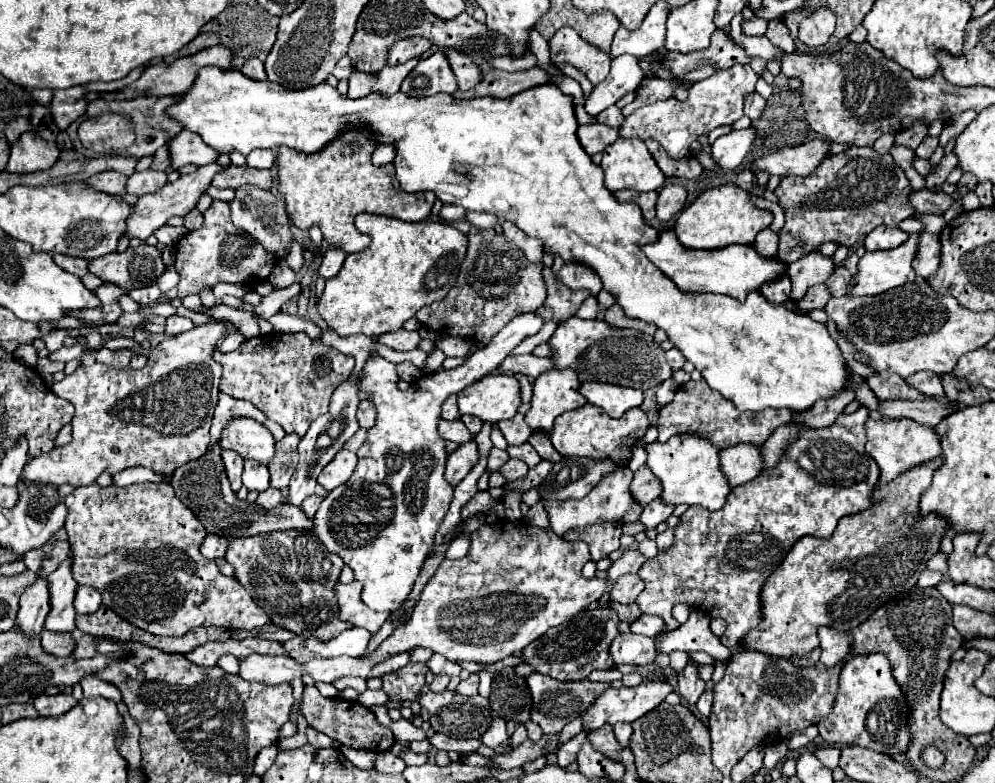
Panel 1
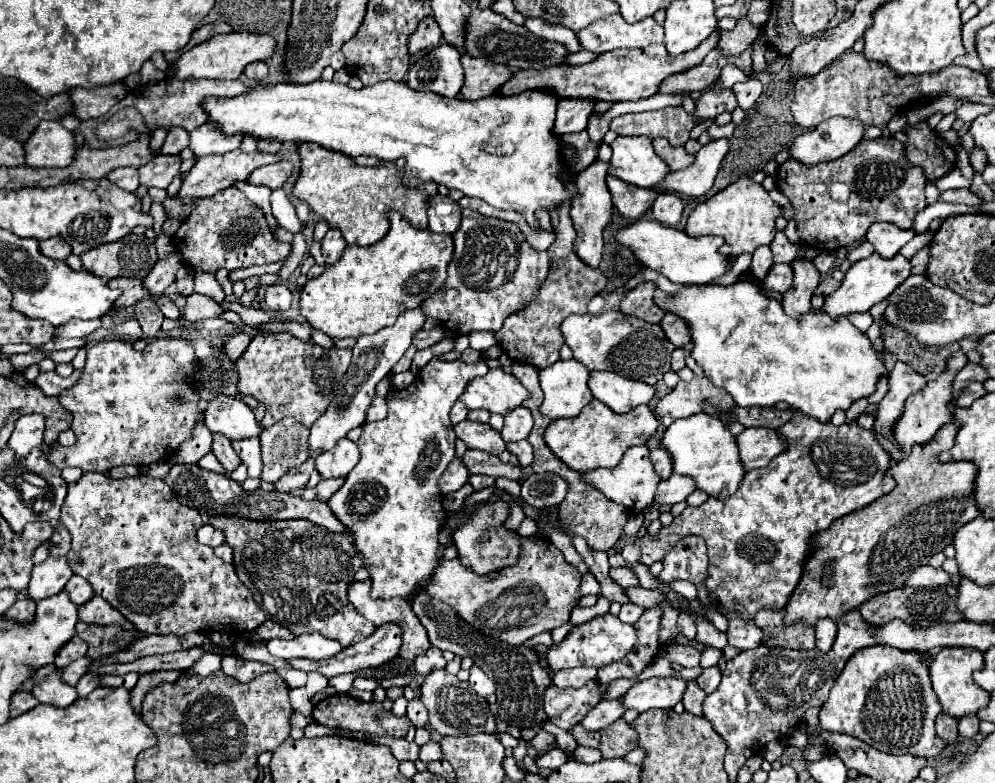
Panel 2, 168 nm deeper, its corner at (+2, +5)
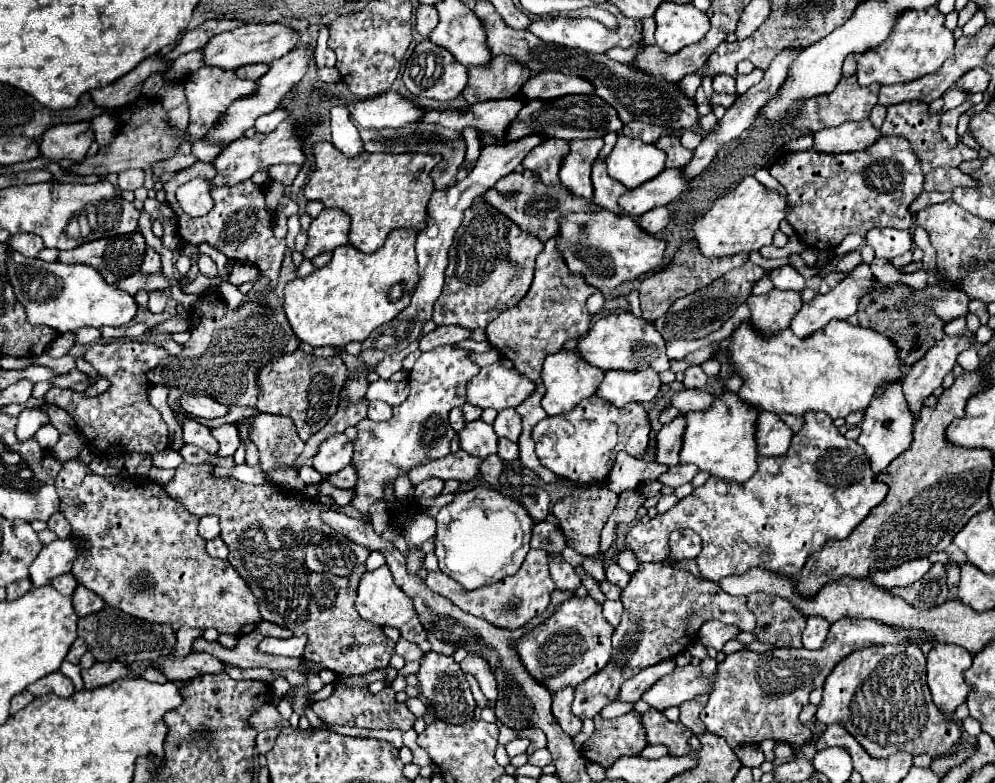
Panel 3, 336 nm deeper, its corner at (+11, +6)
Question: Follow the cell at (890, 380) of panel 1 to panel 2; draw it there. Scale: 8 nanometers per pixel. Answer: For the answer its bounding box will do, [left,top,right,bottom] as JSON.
[868,376,888,404]

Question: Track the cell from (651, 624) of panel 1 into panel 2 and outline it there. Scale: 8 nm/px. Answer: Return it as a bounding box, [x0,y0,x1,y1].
[618,604,646,624]

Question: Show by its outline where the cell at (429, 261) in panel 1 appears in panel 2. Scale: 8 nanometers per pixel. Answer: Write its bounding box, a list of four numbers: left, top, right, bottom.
[300,212,454,338]

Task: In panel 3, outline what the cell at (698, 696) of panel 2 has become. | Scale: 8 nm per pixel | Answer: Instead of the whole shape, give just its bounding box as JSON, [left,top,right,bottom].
[681,697,707,735]

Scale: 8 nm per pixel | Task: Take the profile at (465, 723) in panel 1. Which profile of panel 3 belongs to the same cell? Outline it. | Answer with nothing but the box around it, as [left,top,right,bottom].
[419,651,475,723]

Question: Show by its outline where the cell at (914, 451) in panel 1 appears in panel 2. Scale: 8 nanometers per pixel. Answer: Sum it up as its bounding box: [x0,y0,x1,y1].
[876,352,968,462]

